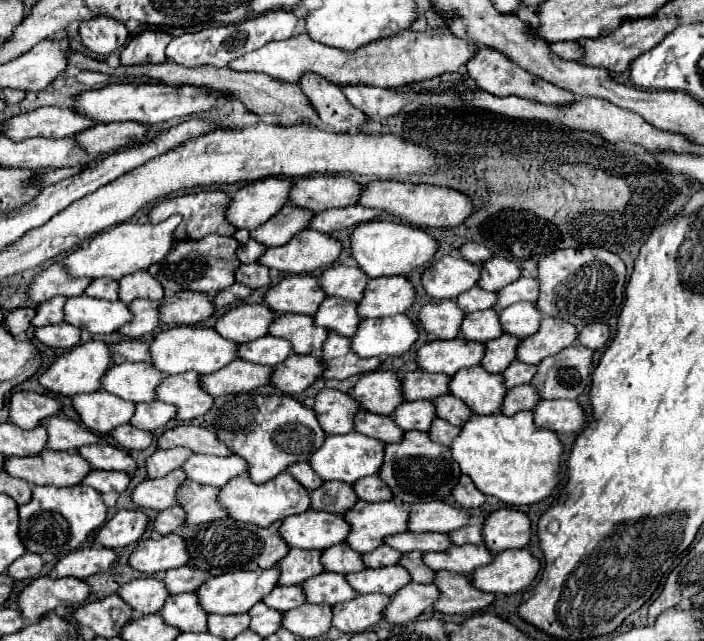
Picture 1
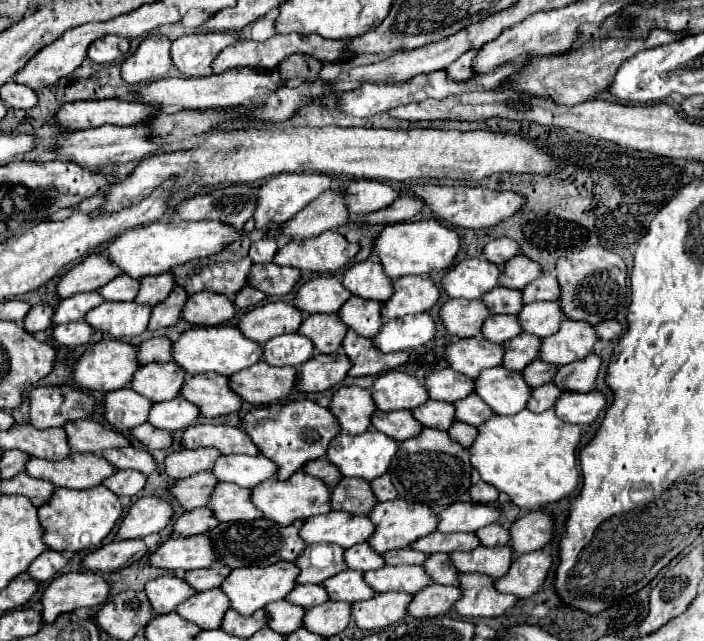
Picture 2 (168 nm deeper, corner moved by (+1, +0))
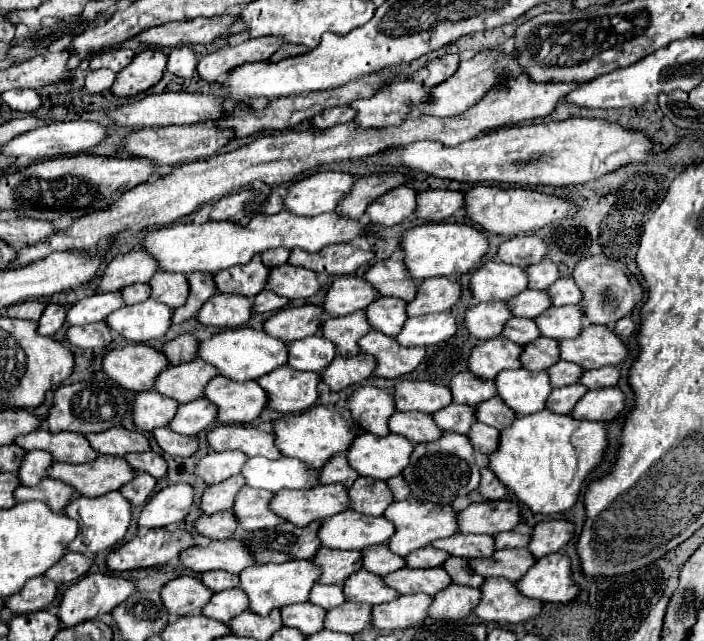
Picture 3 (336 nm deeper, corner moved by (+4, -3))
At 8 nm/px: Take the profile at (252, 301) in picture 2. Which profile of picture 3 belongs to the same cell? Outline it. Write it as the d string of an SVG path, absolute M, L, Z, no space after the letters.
M268 289L260 291L260 293L252 299L252 309L254 309L256 313L274 313L274 311L286 307L286 305L288 305L288 299L278 297L276 293L272 293L272 291L268 291Z

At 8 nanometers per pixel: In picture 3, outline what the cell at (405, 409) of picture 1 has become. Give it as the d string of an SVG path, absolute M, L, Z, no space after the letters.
M454 403L432 413L432 417L440 431L454 431L454 433L468 433L470 425L476 423L474 407L454 405Z

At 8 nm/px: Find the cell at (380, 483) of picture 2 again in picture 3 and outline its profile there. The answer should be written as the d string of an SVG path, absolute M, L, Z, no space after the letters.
M398 475L398 477L392 477L392 479L388 479L386 483L388 483L390 491L392 491L392 497L394 497L394 501L402 501L402 499L406 499L406 497L410 495L410 489L406 487L406 481L404 481L404 479L400 479L400 475Z

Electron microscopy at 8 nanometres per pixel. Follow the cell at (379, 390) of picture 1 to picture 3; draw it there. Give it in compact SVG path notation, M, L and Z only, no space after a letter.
M398 381L392 391L396 411L434 413L450 405L450 391L446 385L430 381Z

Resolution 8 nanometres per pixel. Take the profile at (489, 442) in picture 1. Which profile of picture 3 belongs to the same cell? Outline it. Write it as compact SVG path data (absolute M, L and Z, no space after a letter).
M542 409L532 415L516 417L514 423L510 427L506 427L506 431L500 433L498 449L488 455L488 469L532 513L552 515L552 513L568 511L576 503L582 481L600 463L604 447L606 447L606 427L602 423L576 421L570 415L558 415L558 413L550 413L550 411Z

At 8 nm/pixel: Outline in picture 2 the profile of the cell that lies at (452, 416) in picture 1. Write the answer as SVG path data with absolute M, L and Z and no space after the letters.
M471 394L465 400L455 402L455 408L457 420L471 426L481 426L489 416L493 416L493 410L477 394Z

